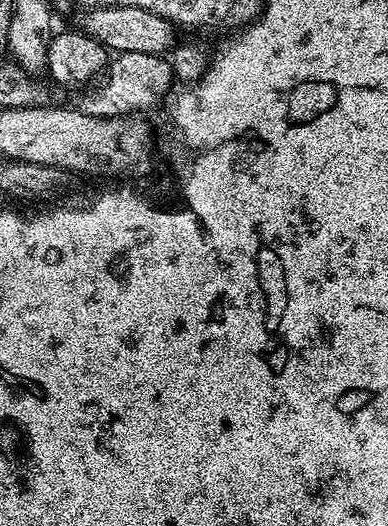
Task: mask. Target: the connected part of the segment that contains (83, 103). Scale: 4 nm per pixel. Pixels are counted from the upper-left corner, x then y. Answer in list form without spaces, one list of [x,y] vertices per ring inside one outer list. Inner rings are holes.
[[[147,52],[114,53],[108,59],[108,65],[100,75],[99,81],[101,83],[98,86],[90,85],[82,89],[81,99],[75,102],[76,109],[96,118],[140,115],[142,113],[140,110],[149,110],[152,106],[159,105],[161,101],[164,103],[175,86],[168,57]],[[165,93],[167,93],[166,98]]]

